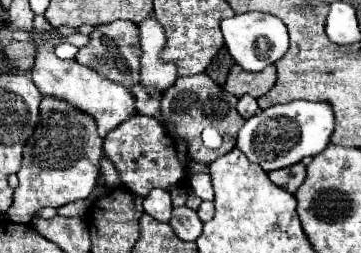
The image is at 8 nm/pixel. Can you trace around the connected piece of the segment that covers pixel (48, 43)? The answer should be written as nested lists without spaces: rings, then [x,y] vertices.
[[[57,31],[51,33],[33,33],[33,43],[37,49],[35,65],[31,69],[31,79],[35,81],[41,95],[55,95],[57,99],[67,99],[67,103],[75,105],[81,111],[87,111],[95,117],[99,135],[105,137],[111,129],[115,129],[119,123],[135,115],[135,97],[121,85],[111,83],[109,79],[103,79],[97,71],[91,71],[89,67],[79,65],[73,61],[63,61],[55,55],[55,47],[61,43],[61,35]]]

